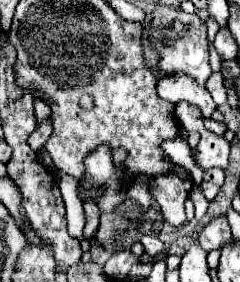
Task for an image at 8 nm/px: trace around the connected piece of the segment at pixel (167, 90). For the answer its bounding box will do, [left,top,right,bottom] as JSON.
[158,74,216,118]

